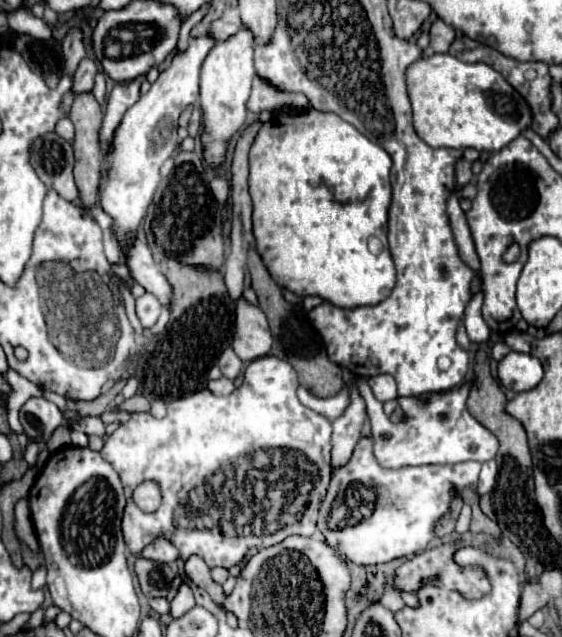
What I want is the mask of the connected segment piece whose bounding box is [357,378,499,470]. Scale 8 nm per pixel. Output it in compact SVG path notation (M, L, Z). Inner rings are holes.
M365 378L359 380L359 392L365 398L367 414L371 422L371 438L373 438L373 454L383 468L405 468L405 466L421 466L421 464L457 464L467 460L487 462L497 454L497 438L481 426L467 410L467 402L473 378L466 381L459 392L435 394L427 402L419 402L415 398L399 398L401 408L407 414L405 422L393 424L385 412L383 404L375 400L371 388L367 386Z

